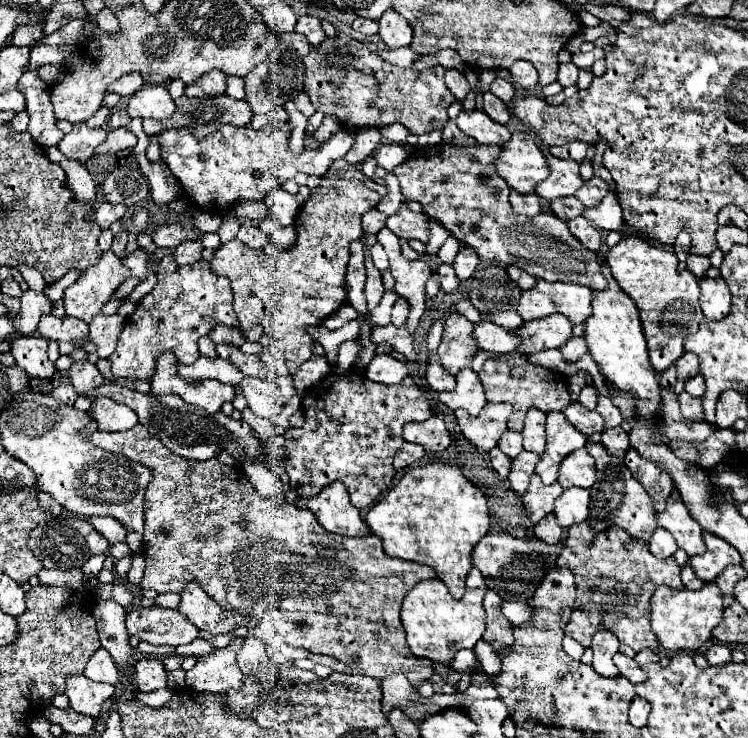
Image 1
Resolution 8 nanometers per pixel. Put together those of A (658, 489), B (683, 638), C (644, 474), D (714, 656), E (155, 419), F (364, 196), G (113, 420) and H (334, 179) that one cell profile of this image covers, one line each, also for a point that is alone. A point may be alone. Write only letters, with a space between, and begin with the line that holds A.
A C
B
D
E
F H
G

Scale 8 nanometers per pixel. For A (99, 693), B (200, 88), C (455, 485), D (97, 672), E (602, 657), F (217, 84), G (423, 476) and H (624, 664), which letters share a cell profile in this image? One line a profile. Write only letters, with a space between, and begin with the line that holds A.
A
B F
C G
D
E
H

